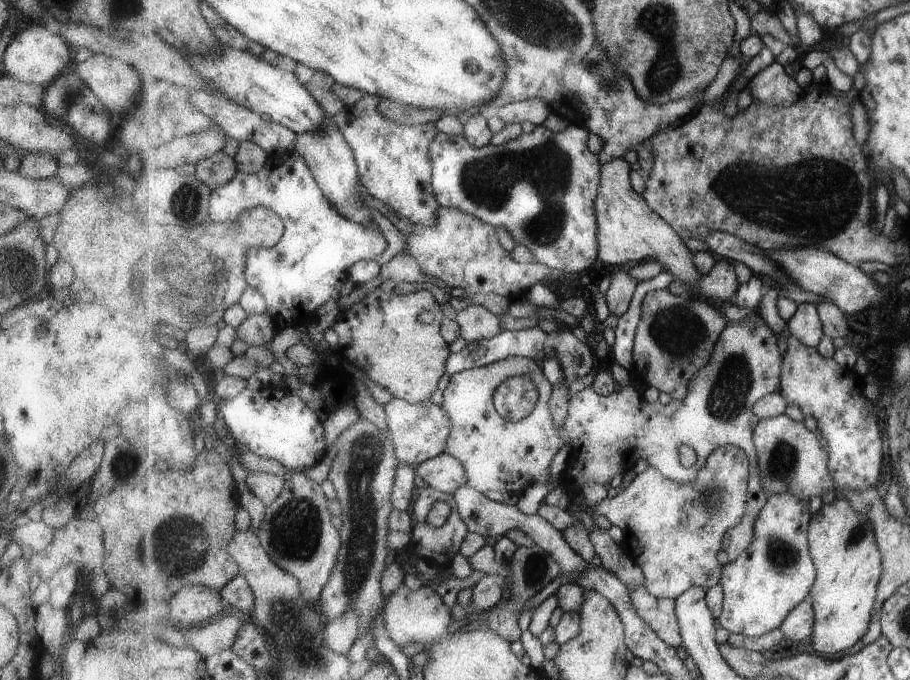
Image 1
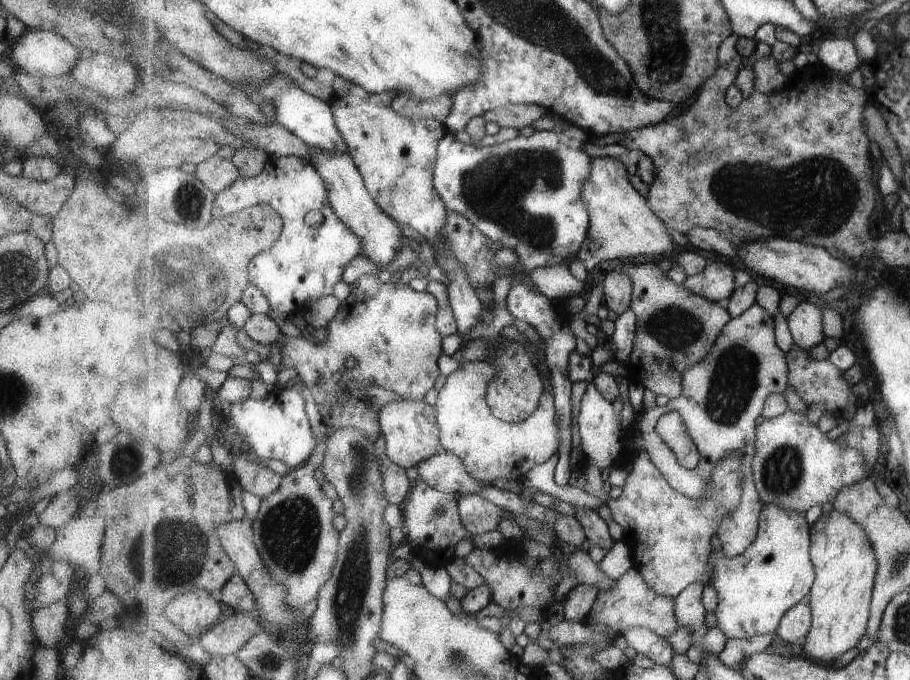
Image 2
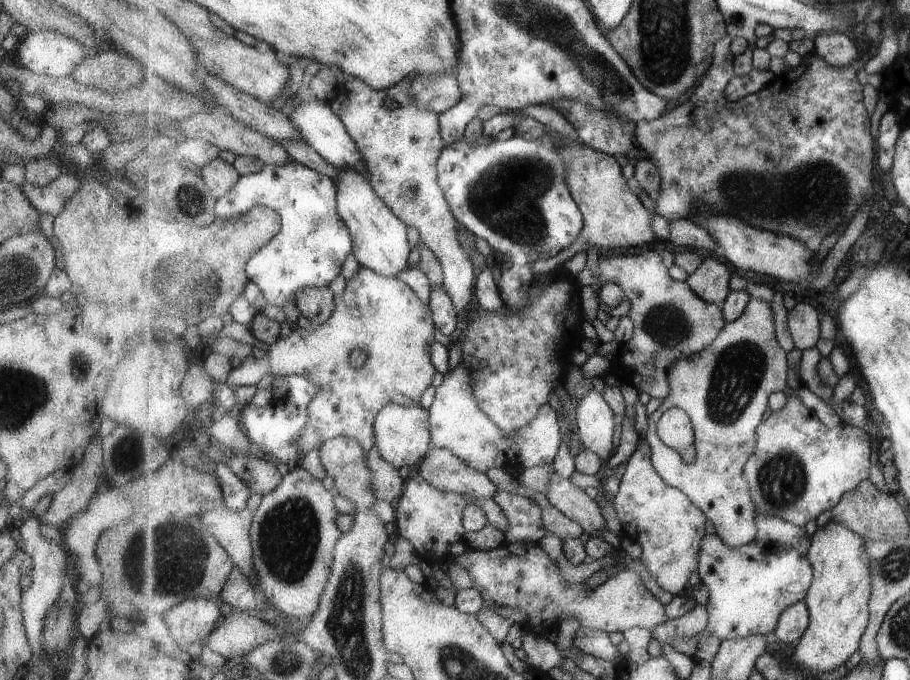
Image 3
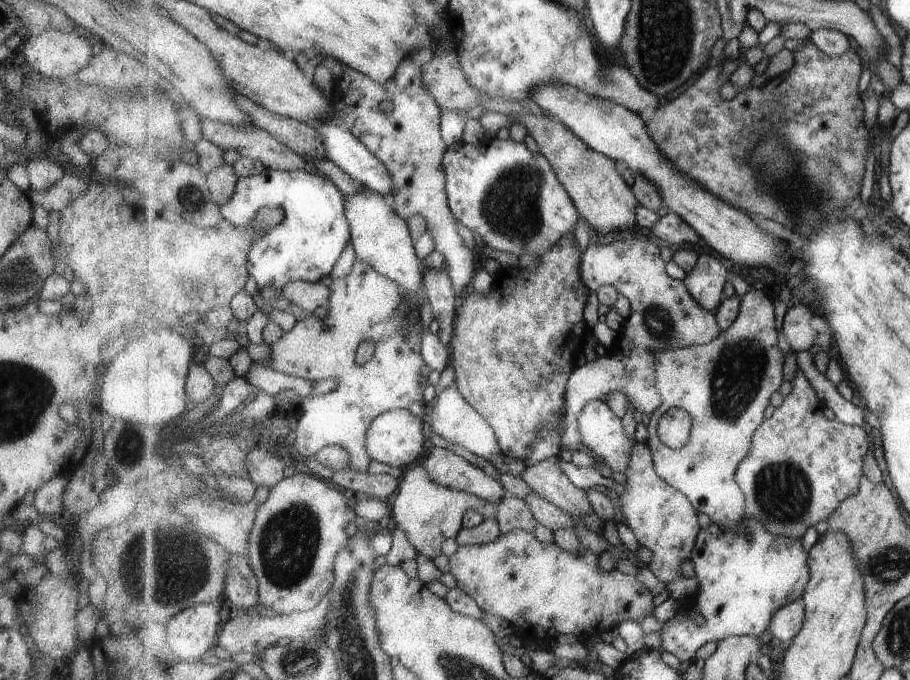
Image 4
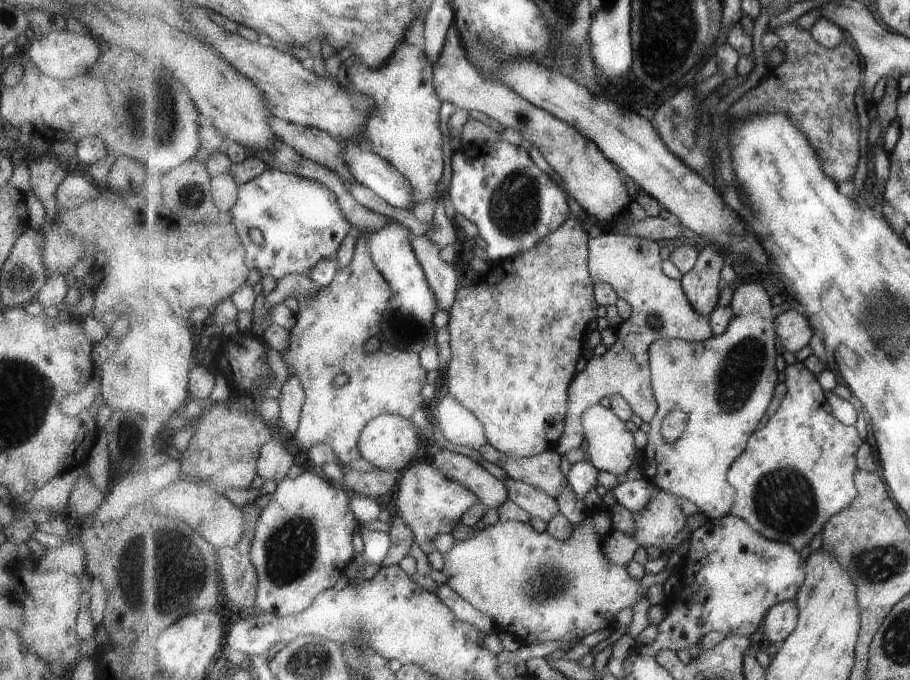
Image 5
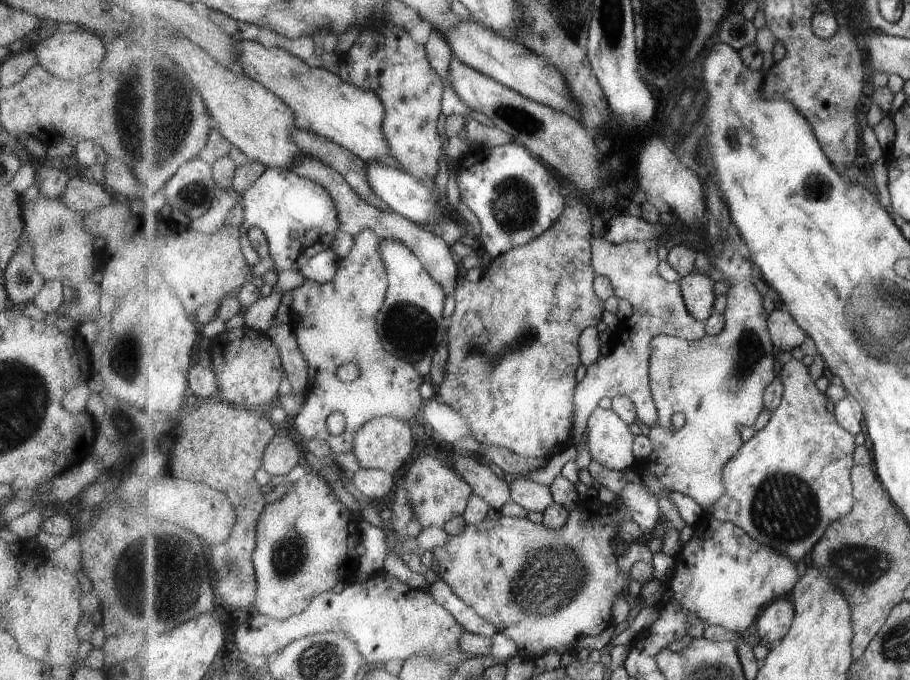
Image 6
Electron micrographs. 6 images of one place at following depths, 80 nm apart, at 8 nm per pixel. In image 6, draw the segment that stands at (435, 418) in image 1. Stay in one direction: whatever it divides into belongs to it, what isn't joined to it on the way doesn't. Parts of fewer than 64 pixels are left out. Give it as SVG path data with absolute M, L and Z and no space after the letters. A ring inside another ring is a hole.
M377 417L369 421L365 426L362 426L360 432L356 434L356 446L353 450L362 468L381 469L393 476L397 474L403 466L409 466L411 464L409 460L413 458L413 452L415 452L415 435L409 421L395 417Z

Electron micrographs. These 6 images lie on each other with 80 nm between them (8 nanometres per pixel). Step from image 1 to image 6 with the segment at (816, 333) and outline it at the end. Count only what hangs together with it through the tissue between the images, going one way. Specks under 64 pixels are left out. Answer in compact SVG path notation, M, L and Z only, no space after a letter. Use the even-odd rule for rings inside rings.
M775 309L770 314L768 327L777 351L795 350L810 337L809 333L799 326L795 317L786 309Z

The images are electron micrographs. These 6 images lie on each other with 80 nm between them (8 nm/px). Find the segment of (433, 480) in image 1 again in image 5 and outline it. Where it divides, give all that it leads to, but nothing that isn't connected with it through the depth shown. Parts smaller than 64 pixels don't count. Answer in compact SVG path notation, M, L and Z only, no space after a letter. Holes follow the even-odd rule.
M443 449L434 456L431 464L449 480L472 490L487 508L498 509L510 498L508 486L489 474L473 458Z

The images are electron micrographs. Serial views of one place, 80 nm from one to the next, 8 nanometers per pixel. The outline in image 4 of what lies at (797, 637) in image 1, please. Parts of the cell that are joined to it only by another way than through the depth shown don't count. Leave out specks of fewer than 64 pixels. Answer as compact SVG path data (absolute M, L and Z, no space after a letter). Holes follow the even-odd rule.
M797 600L788 606L783 606L773 614L771 620L771 634L780 642L785 642L787 647L791 646L793 638L801 632L805 622L805 606L802 600Z

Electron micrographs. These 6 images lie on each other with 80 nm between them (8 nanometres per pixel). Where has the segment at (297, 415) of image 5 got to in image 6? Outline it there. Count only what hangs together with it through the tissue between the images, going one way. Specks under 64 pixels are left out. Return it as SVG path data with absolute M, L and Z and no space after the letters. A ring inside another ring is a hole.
M275 323L266 332L276 343L284 365L284 372L289 377L293 392L291 395L305 396L308 387L310 368L299 348L298 338L292 324Z

